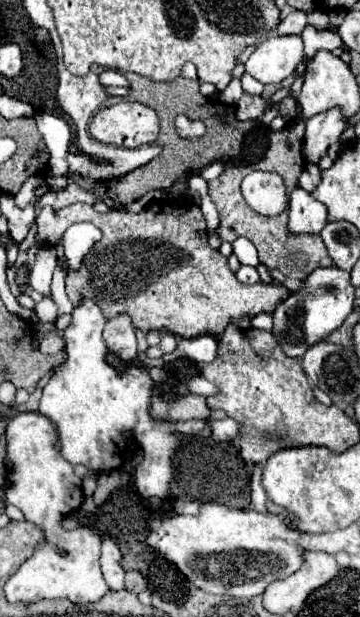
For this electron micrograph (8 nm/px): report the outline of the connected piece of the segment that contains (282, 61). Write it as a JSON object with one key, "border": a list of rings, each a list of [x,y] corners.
{"border":[[[271,36],[245,62],[247,72],[263,84],[279,84],[303,62],[301,36]]]}

